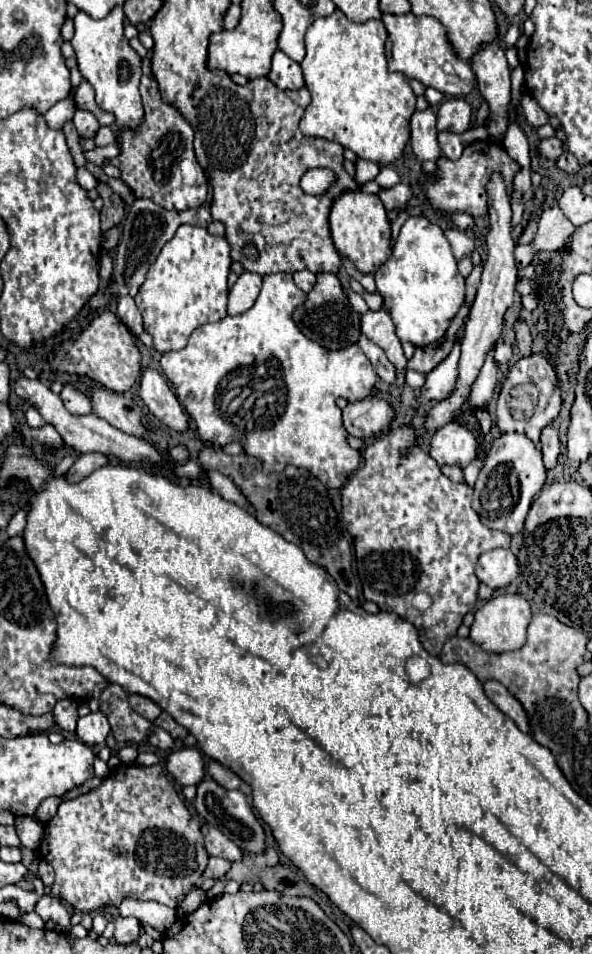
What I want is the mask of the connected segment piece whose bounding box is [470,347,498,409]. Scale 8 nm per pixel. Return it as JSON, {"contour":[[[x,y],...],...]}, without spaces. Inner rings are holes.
{"contour":[[[490,347],[490,351],[486,353],[484,367],[480,369],[480,373],[472,385],[470,403],[478,409],[484,407],[490,401],[496,383],[498,383],[498,371],[496,371],[496,361],[494,361],[494,347]]]}

